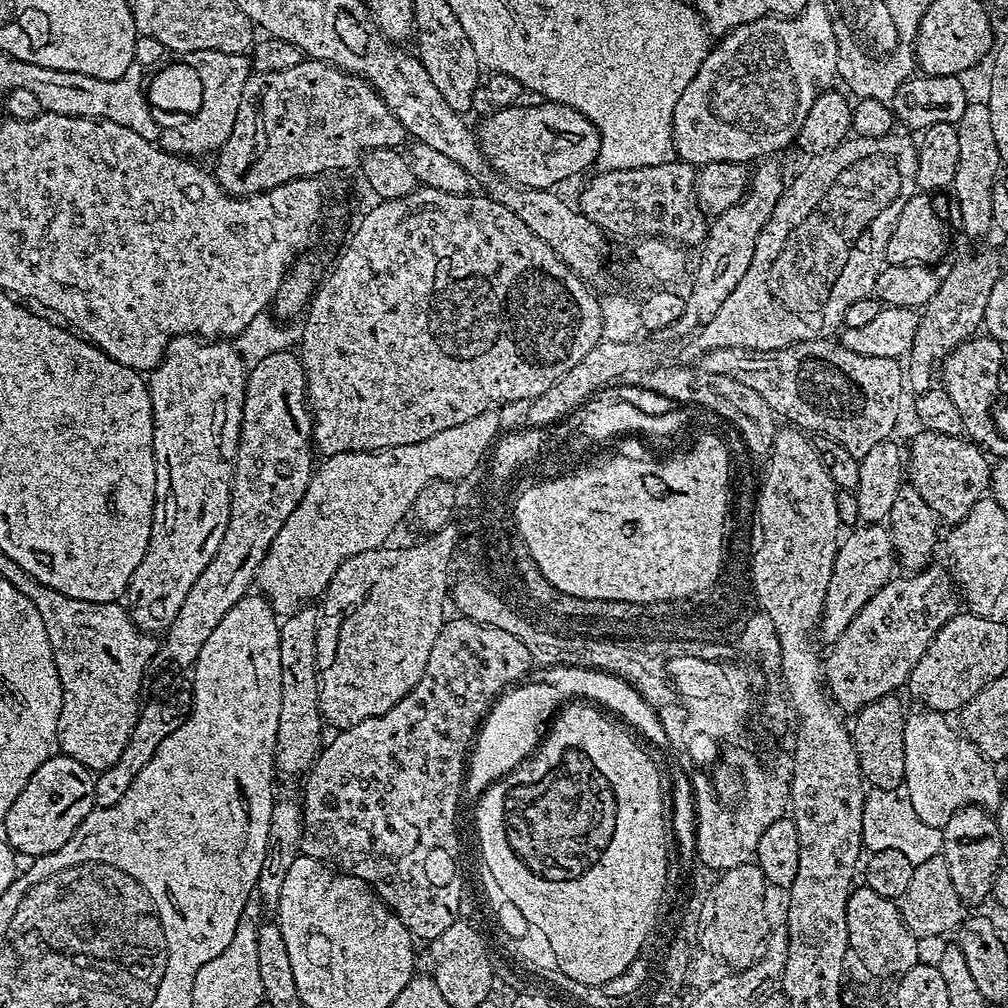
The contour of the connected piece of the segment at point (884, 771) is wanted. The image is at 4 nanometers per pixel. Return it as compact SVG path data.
M897 695L883 696L860 708L850 724L852 745L858 756L860 772L873 789L892 791L899 789L905 778L905 709Z

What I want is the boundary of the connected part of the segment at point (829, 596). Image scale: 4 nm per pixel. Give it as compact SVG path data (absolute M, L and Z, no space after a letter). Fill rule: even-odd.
M865 523L863 526L857 527L845 540L843 537L839 541L830 574L830 586L826 586L824 614L820 617L818 632L819 635L824 635L828 642L835 642L848 629L850 622L854 622L858 610L862 610L862 606L866 606L866 602L870 602L870 598L874 598L874 594L878 594L878 590L882 590L882 586L886 586L886 582L893 579L892 567L895 569L898 564L896 551L892 548L891 531L883 523Z

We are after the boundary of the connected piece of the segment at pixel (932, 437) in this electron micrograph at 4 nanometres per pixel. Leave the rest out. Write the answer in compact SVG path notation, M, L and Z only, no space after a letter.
M923 430L917 433L912 445L908 450L906 448L907 479L914 486L914 490L922 494L926 506L930 506L941 521L949 520L949 525L956 525L966 518L971 507L989 491L992 474L989 457L984 448L967 438Z

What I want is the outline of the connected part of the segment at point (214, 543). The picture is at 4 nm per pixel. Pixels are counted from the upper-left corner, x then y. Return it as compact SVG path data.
M175 336L158 367L147 377L148 393L154 418L154 462L156 463L156 505L150 530L150 542L138 570L128 583L127 595L132 596L130 615L141 632L163 634L174 622L190 586L198 582L198 574L210 566L210 558L222 546L226 522L230 522L230 498L234 460L240 441L244 395L248 368L239 356L235 343L224 338Z

